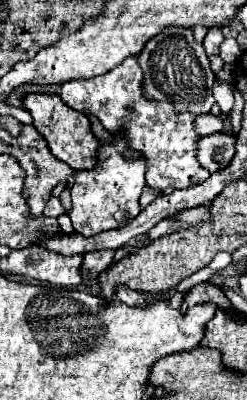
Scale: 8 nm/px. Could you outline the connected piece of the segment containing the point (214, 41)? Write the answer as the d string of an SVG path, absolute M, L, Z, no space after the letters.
M210 28L208 34L206 34L206 38L204 38L204 42L202 42L206 54L208 54L208 56L210 56L210 54L218 54L218 48L220 48L222 40L224 40L222 30L220 30L220 28Z

